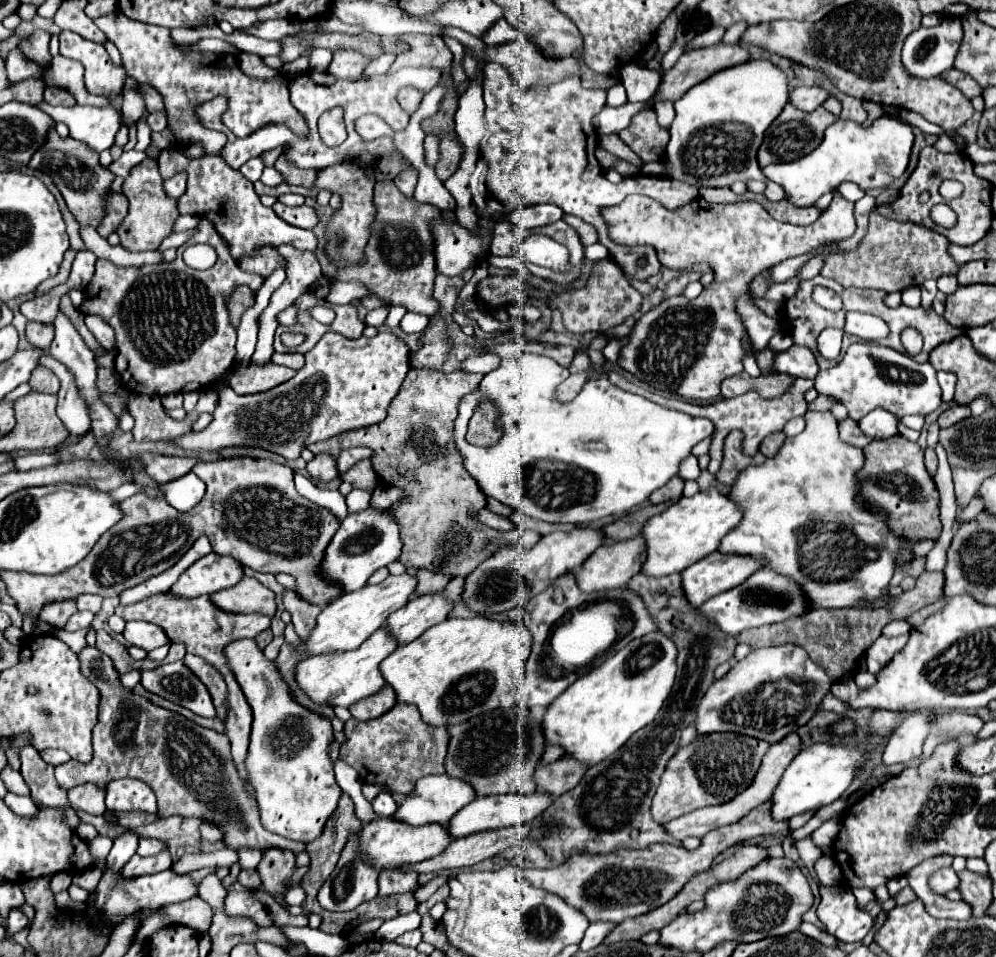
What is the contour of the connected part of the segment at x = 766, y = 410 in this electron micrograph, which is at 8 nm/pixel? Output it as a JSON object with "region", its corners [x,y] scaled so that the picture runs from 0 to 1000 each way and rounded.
{"region":[[[593,381],[593,386],[595,386],[597,390],[607,390],[607,392],[611,394],[611,398],[617,400],[619,404],[623,404],[623,406],[628,406],[628,409],[634,409],[634,411],[640,411],[640,413],[644,413],[644,415],[650,415],[652,419],[658,419],[658,421],[668,423],[668,425],[674,425],[674,427],[682,427],[682,429],[686,429],[686,432],[690,432],[690,434],[702,434],[702,436],[714,438],[716,444],[718,444],[718,450],[720,450],[720,455],[718,455],[718,459],[716,459],[716,463],[714,463],[714,471],[712,471],[712,475],[714,475],[712,494],[716,494],[716,496],[718,496],[718,494],[722,492],[722,488],[724,488],[724,482],[726,482],[726,465],[728,465],[728,457],[730,457],[732,450],[742,448],[742,450],[746,452],[746,473],[748,473],[750,478],[756,478],[756,475],[762,471],[762,463],[768,459],[768,455],[778,452],[778,450],[784,450],[790,440],[794,440],[796,436],[808,434],[808,429],[810,429],[810,419],[808,419],[807,413],[809,409],[817,404],[817,397],[800,395],[784,415],[778,415],[778,417],[766,417],[762,411],[750,409],[750,411],[746,411],[744,415],[738,415],[738,417],[722,417],[722,419],[718,419],[716,423],[706,423],[706,425],[702,425],[702,423],[696,423],[696,421],[690,421],[690,419],[684,419],[684,417],[678,417],[678,415],[664,415],[664,413],[660,413],[660,411],[648,409],[648,406],[636,402],[636,400],[630,400],[630,396],[623,394],[621,390],[609,388],[605,381]]]}

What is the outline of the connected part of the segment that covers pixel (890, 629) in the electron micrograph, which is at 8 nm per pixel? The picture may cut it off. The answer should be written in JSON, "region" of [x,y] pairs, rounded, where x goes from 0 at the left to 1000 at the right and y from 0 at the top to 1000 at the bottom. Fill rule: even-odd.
{"region":[[[895,649],[895,651],[891,651],[889,655],[887,655],[887,664],[891,664],[891,666],[901,666],[901,664],[909,664],[909,661],[913,661],[913,651],[911,649]]]}

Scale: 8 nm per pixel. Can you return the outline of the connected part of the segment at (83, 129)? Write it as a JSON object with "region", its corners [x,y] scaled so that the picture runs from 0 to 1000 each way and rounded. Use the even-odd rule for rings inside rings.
{"region":[[[43,103],[37,108],[37,112],[43,118],[49,118],[55,126],[63,126],[69,133],[73,145],[85,149],[97,160],[113,152],[113,145],[123,131],[121,116],[113,110],[105,112],[77,110],[73,114],[67,114],[67,112],[53,112]]]}

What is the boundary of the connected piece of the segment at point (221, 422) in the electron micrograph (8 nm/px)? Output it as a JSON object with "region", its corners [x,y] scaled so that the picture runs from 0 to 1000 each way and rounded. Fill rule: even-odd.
{"region":[[[330,346],[328,350],[324,350],[324,354],[320,354],[320,358],[316,361],[316,365],[312,365],[312,367],[306,371],[306,375],[308,375],[306,383],[304,383],[294,396],[290,396],[288,400],[284,400],[284,402],[280,402],[280,404],[276,404],[276,406],[272,406],[272,409],[264,409],[264,411],[256,411],[256,413],[238,413],[232,404],[222,404],[222,406],[220,406],[220,423],[218,423],[218,427],[216,427],[216,432],[214,432],[212,444],[210,444],[208,448],[200,450],[200,452],[186,452],[184,457],[178,459],[178,465],[184,467],[184,469],[206,469],[206,471],[220,471],[220,469],[224,469],[224,467],[262,467],[262,469],[280,473],[280,475],[284,475],[286,480],[298,480],[298,478],[302,475],[302,469],[308,467],[308,463],[324,461],[324,459],[330,459],[330,457],[340,455],[340,452],[344,452],[344,450],[362,448],[362,446],[377,444],[377,442],[385,440],[387,434],[389,434],[389,425],[391,425],[393,417],[399,413],[399,409],[401,409],[401,404],[403,404],[403,400],[405,400],[409,388],[413,386],[413,383],[411,383],[411,361],[409,361],[405,354],[401,354],[399,350],[391,348],[391,346],[381,346],[374,354],[368,354],[368,352],[348,354],[348,352],[340,350],[340,348]]]}

